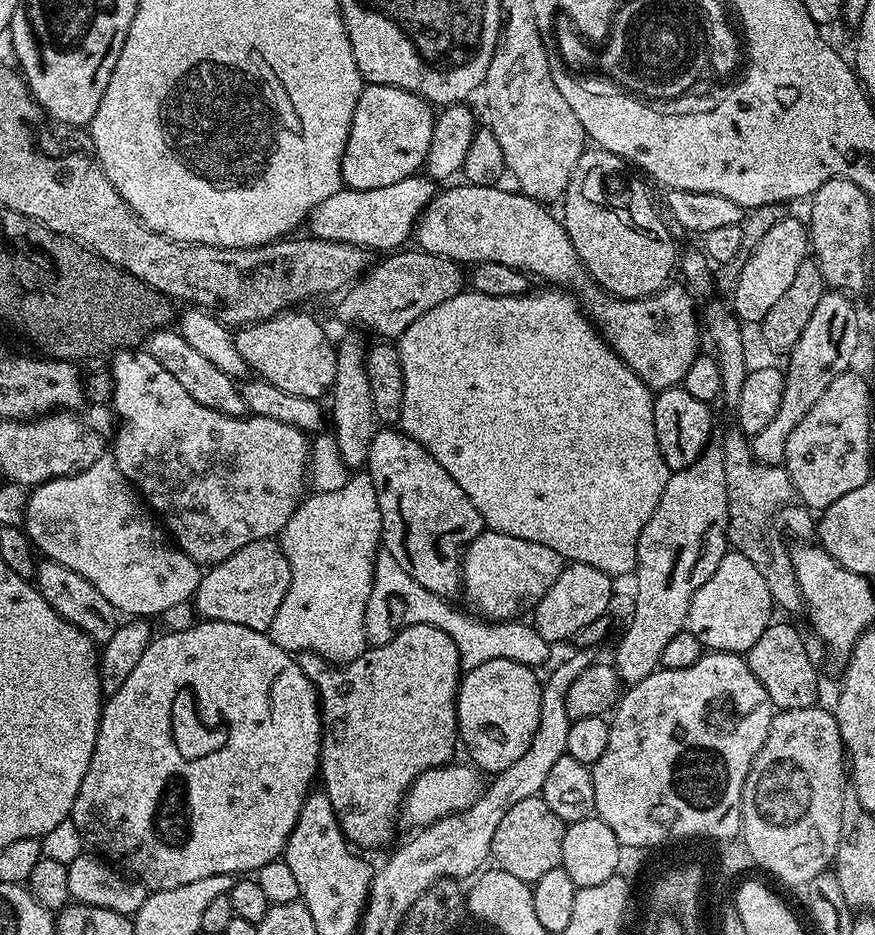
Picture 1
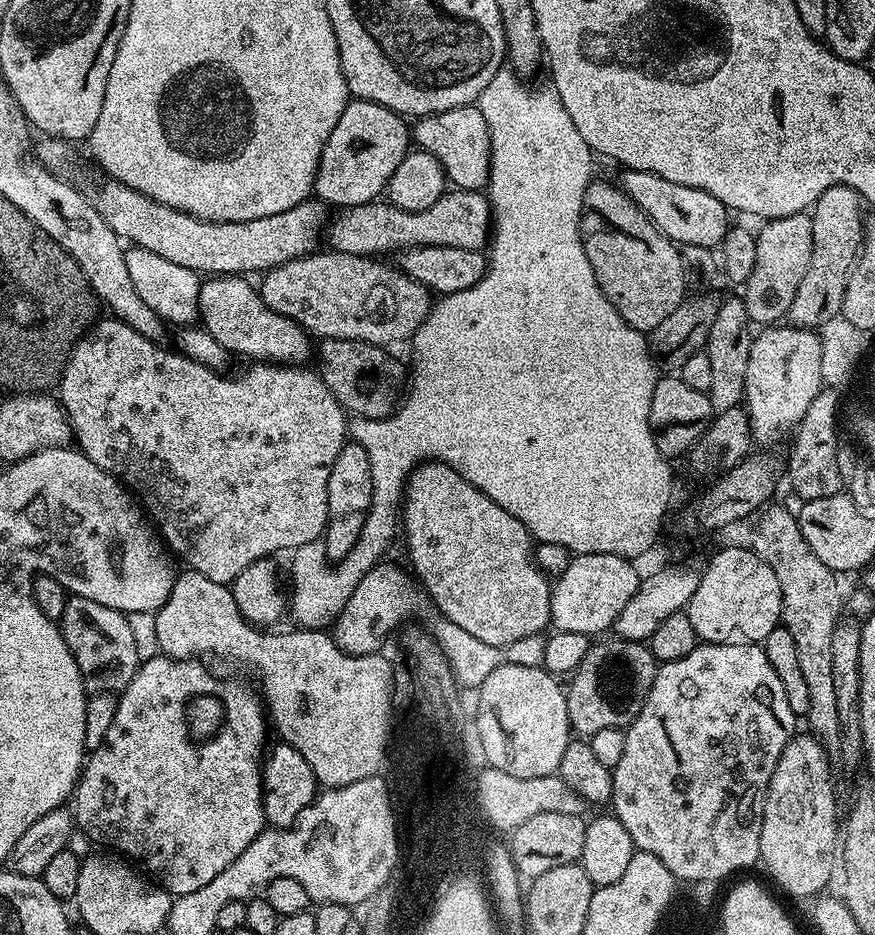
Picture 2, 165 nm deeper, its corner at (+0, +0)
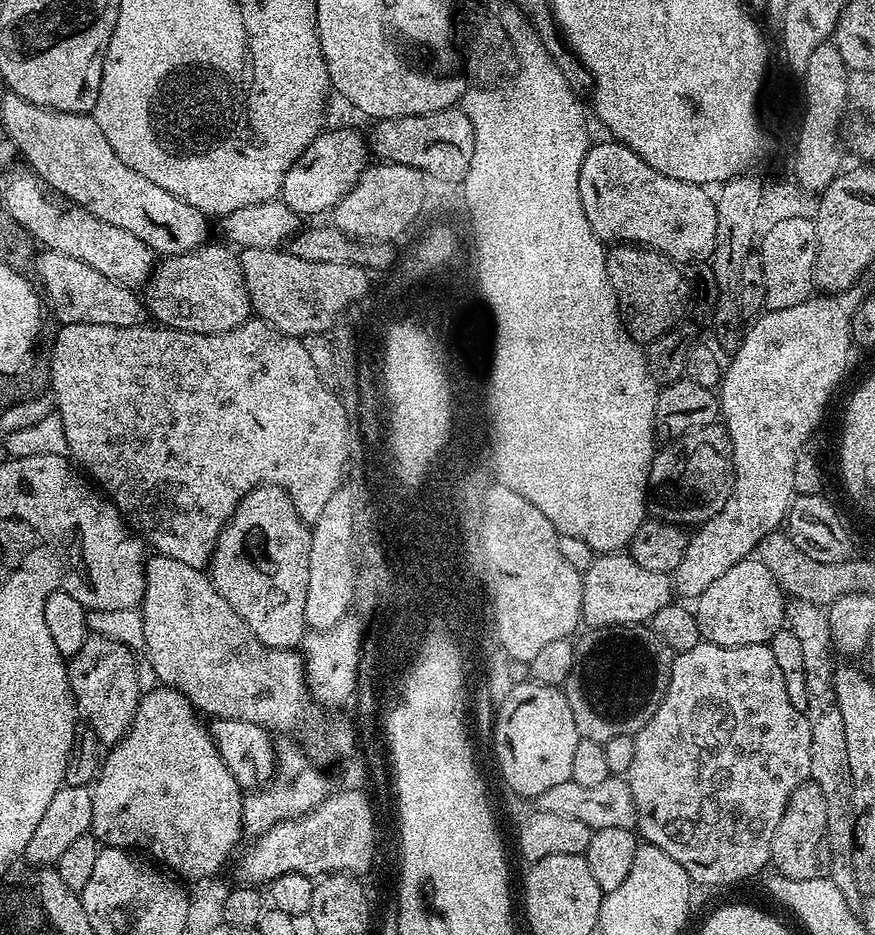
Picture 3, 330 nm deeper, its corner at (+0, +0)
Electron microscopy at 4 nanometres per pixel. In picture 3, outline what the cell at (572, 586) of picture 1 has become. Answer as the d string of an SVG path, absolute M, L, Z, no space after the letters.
M600 554L590 567L583 569L582 610L583 623L589 629L613 628L615 624L644 624L651 621L662 606L673 603L674 580L667 572L645 570L628 554Z

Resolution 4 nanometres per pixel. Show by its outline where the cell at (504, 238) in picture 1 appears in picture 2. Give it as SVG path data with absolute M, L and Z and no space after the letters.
M445 191L438 202L434 202L434 206L421 212L407 212L374 199L369 204L343 209L339 215L327 229L327 243L329 240L332 243L329 245L338 252L373 258L384 254L380 252L396 254L401 250L426 246L458 246L458 250L481 250L489 243L490 225L493 223L488 197L483 191Z

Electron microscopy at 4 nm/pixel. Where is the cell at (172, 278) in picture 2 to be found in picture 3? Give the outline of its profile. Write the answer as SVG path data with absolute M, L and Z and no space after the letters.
M23 171L14 173L12 180L5 182L2 207L28 231L29 236L37 241L45 240L49 249L78 258L78 262L86 262L86 266L94 266L98 274L106 274L106 278L118 282L123 288L140 290L149 283L154 271L154 253L146 246L146 242L142 242L142 238L134 238L134 234L130 234L130 230L122 230L122 226L110 226L110 222L102 222L102 218L90 214L84 208L59 208L54 201L48 200L49 193L45 185L31 171Z

